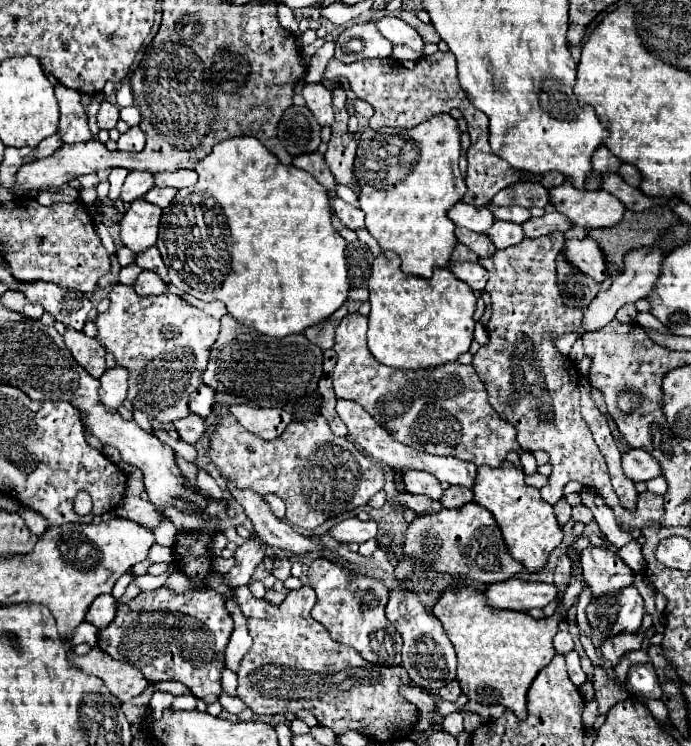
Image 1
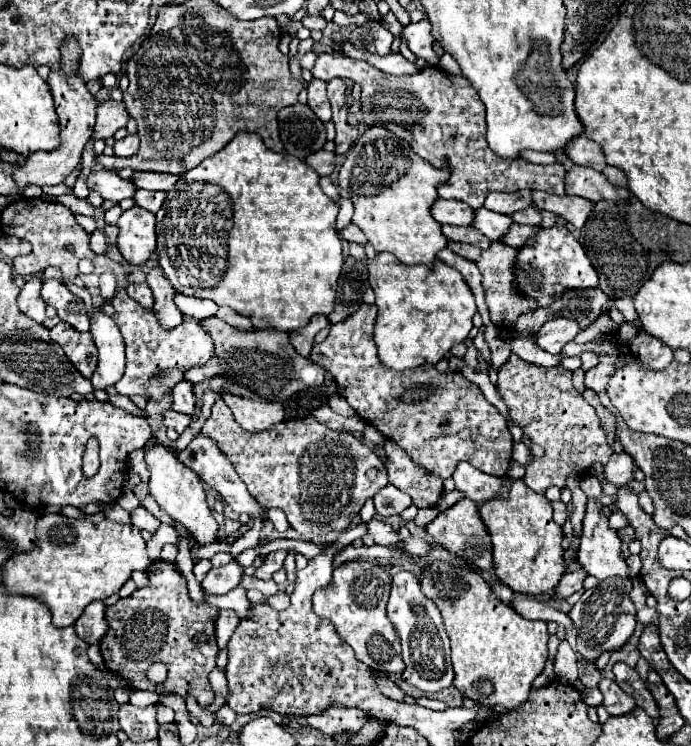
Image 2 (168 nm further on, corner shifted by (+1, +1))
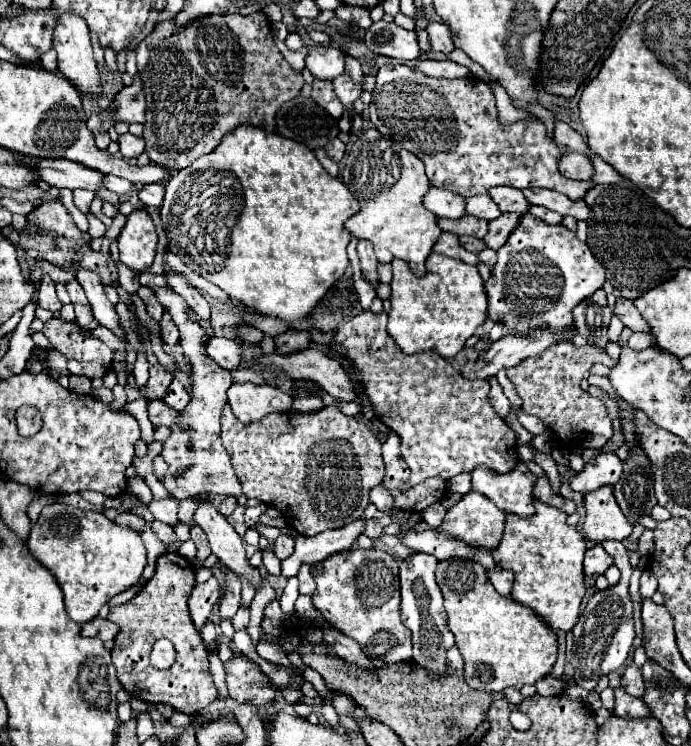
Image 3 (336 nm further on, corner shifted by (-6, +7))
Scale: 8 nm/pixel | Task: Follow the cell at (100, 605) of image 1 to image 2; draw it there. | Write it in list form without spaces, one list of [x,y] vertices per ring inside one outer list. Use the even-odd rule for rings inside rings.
[[[93,601],[73,627],[85,643],[99,645],[101,637],[105,637],[105,633],[109,631],[105,621],[105,605],[101,601]]]

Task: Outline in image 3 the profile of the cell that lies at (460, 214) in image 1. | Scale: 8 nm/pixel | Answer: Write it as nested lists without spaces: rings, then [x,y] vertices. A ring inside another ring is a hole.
[[[430,187],[428,195],[424,197],[424,207],[430,209],[436,217],[464,217],[466,215],[466,201],[464,197],[448,191],[448,189],[436,189]]]

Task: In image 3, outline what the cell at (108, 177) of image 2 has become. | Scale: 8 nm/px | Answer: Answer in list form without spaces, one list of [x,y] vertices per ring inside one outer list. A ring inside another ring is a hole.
[[[24,159],[30,165],[40,167],[40,179],[50,183],[52,187],[68,187],[68,189],[88,189],[100,191],[104,187],[104,175],[96,169],[88,169],[80,163],[72,163],[66,159]]]

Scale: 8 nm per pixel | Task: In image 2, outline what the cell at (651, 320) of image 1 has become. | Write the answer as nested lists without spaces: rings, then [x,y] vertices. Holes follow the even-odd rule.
[[[627,294],[619,295],[615,301],[615,307],[623,314],[626,322],[638,320],[633,298]]]

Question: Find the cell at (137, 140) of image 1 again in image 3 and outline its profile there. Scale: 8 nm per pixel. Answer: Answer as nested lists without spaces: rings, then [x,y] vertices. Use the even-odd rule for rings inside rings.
[[[132,133],[120,135],[118,145],[120,145],[120,153],[122,153],[122,157],[126,157],[126,159],[134,159],[134,157],[138,157],[140,153],[144,153],[144,147],[146,147],[144,137],[136,137],[136,135],[132,135]]]

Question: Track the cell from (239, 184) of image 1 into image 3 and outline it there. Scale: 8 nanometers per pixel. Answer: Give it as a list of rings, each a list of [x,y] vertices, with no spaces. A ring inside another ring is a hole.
[[[240,125],[230,137],[224,137],[222,143],[212,153],[196,159],[190,167],[178,171],[166,183],[166,195],[164,195],[164,203],[160,209],[160,219],[162,219],[164,231],[166,231],[168,251],[174,253],[176,257],[180,257],[192,271],[202,275],[206,281],[218,285],[220,289],[224,289],[234,301],[238,301],[262,315],[268,315],[272,319],[280,319],[284,323],[294,323],[298,319],[308,317],[318,307],[318,303],[326,295],[326,291],[336,283],[336,279],[340,279],[344,275],[344,271],[348,267],[346,247],[350,243],[350,233],[346,231],[344,223],[358,209],[360,209],[358,199],[348,191],[348,187],[338,177],[330,177],[324,171],[324,167],[320,165],[316,155],[312,151],[308,151],[308,147],[304,147],[300,143],[292,143],[290,139],[284,139],[274,133],[266,133],[264,129],[258,129],[252,125]]]

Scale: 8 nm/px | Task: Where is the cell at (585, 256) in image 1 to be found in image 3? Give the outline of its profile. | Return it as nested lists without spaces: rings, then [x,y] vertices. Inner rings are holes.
[[[522,215],[520,225],[512,231],[506,245],[498,251],[498,263],[492,269],[492,277],[486,283],[488,315],[492,321],[504,321],[508,333],[524,333],[532,327],[548,327],[552,331],[572,325],[572,307],[598,291],[604,285],[604,267],[594,259],[586,243],[564,225],[546,225],[544,221]]]

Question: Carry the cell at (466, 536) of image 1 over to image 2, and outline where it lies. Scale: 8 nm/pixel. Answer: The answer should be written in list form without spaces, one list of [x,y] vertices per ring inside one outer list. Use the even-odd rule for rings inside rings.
[[[461,499],[457,501],[457,505],[449,507],[447,511],[439,513],[427,527],[425,527],[427,535],[439,543],[441,547],[445,547],[447,551],[463,557],[465,561],[473,563],[479,569],[491,569],[493,567],[493,559],[491,559],[491,537],[487,527],[483,525],[481,517],[479,517],[479,505],[475,501],[469,499]]]

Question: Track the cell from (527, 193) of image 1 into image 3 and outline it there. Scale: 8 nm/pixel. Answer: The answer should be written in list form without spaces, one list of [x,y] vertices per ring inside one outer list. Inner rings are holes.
[[[500,185],[500,187],[492,187],[488,191],[488,195],[496,201],[496,205],[500,207],[500,211],[512,211],[512,213],[526,213],[530,203],[526,201],[524,193],[516,187],[506,187],[506,185]]]

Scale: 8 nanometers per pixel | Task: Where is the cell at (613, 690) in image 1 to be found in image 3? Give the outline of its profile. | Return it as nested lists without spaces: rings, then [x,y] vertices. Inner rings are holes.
[[[616,687],[614,689],[616,695],[616,707],[614,713],[624,717],[624,719],[642,719],[642,717],[650,717],[650,709],[648,705],[644,705],[642,699],[632,697],[624,691],[624,687]]]

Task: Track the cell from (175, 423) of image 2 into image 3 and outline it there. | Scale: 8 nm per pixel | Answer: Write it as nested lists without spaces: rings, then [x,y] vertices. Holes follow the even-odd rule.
[[[150,401],[148,403],[148,415],[150,415],[150,421],[154,427],[160,427],[160,425],[172,427],[172,425],[176,425],[180,411],[168,407],[164,401]]]

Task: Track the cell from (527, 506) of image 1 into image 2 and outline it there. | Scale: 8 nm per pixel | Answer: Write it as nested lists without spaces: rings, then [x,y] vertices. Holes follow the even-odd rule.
[[[517,479],[511,481],[509,501],[493,499],[481,505],[479,511],[485,527],[489,527],[495,575],[515,593],[547,595],[553,599],[557,581],[561,581],[567,563],[563,559],[561,527],[553,521],[551,503]]]

